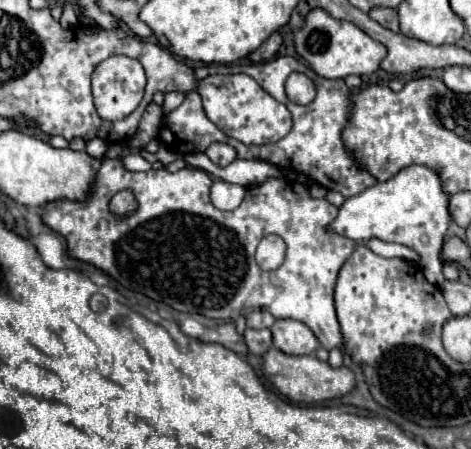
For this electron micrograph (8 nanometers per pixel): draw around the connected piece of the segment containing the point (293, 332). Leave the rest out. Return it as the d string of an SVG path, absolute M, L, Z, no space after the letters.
M276 319L272 325L272 335L274 347L288 355L310 355L320 347L316 335L302 321Z

